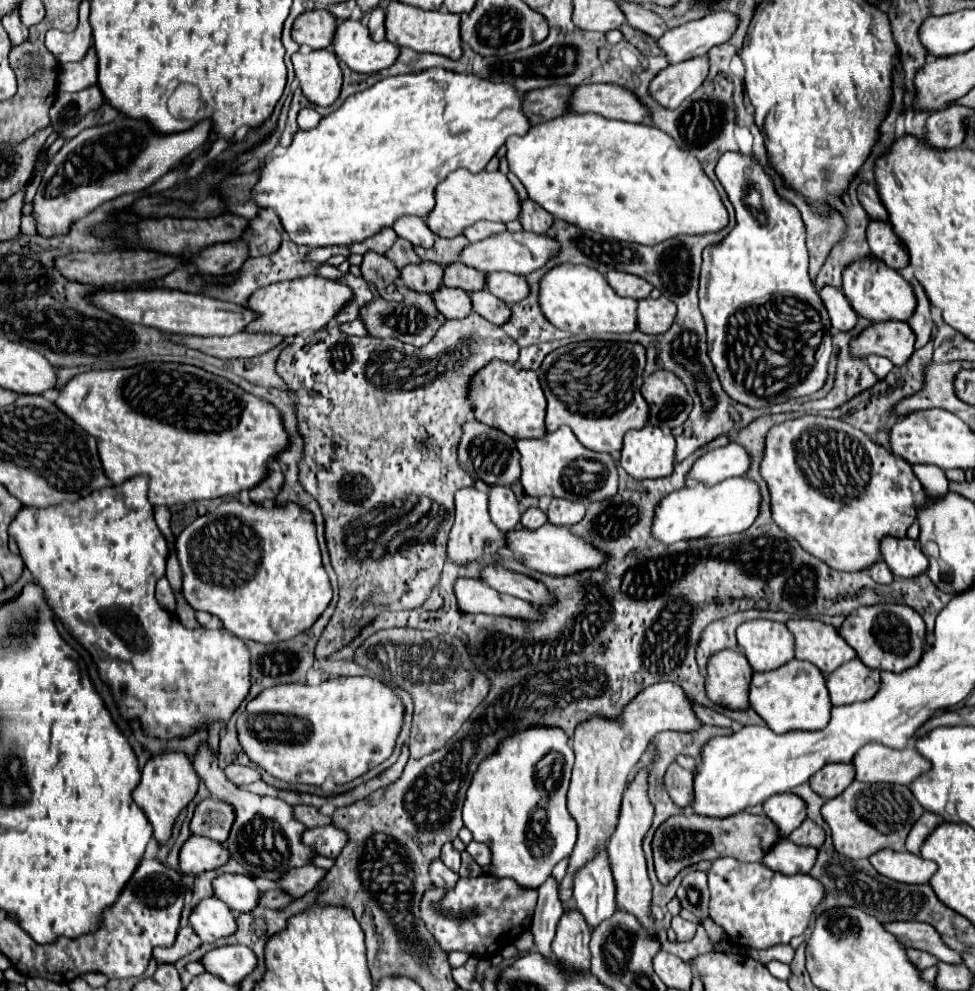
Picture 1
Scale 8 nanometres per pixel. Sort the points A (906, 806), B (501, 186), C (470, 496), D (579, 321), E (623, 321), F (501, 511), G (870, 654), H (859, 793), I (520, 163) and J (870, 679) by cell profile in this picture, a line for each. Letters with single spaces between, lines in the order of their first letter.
A H
B
C
D E
F
G
I
J

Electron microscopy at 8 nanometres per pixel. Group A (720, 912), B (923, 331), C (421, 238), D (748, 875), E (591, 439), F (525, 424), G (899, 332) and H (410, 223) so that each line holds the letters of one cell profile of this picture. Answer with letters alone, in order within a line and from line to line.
A D
B
C H
E
F
G

